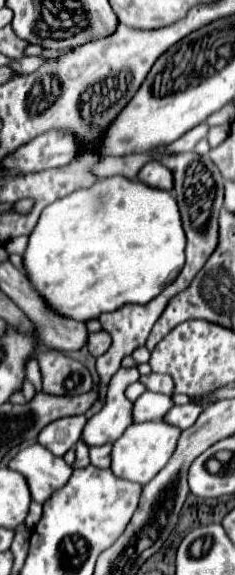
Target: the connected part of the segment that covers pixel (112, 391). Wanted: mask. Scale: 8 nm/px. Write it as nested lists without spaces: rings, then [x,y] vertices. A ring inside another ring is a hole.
[[[119,368],[117,374],[109,382],[107,400],[101,412],[97,412],[91,420],[87,420],[83,428],[83,442],[89,446],[103,446],[113,444],[121,434],[133,424],[133,412],[131,402],[125,398],[125,388],[131,382],[137,382],[139,374],[137,368]]]

